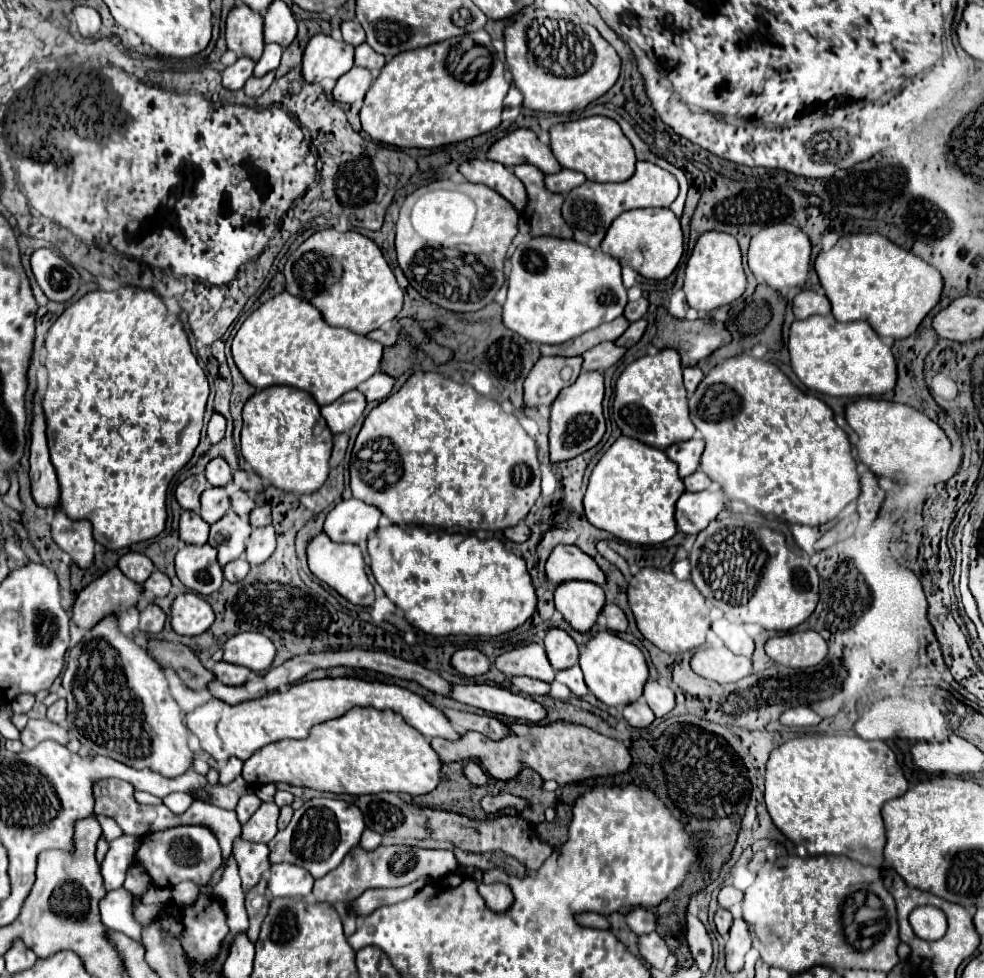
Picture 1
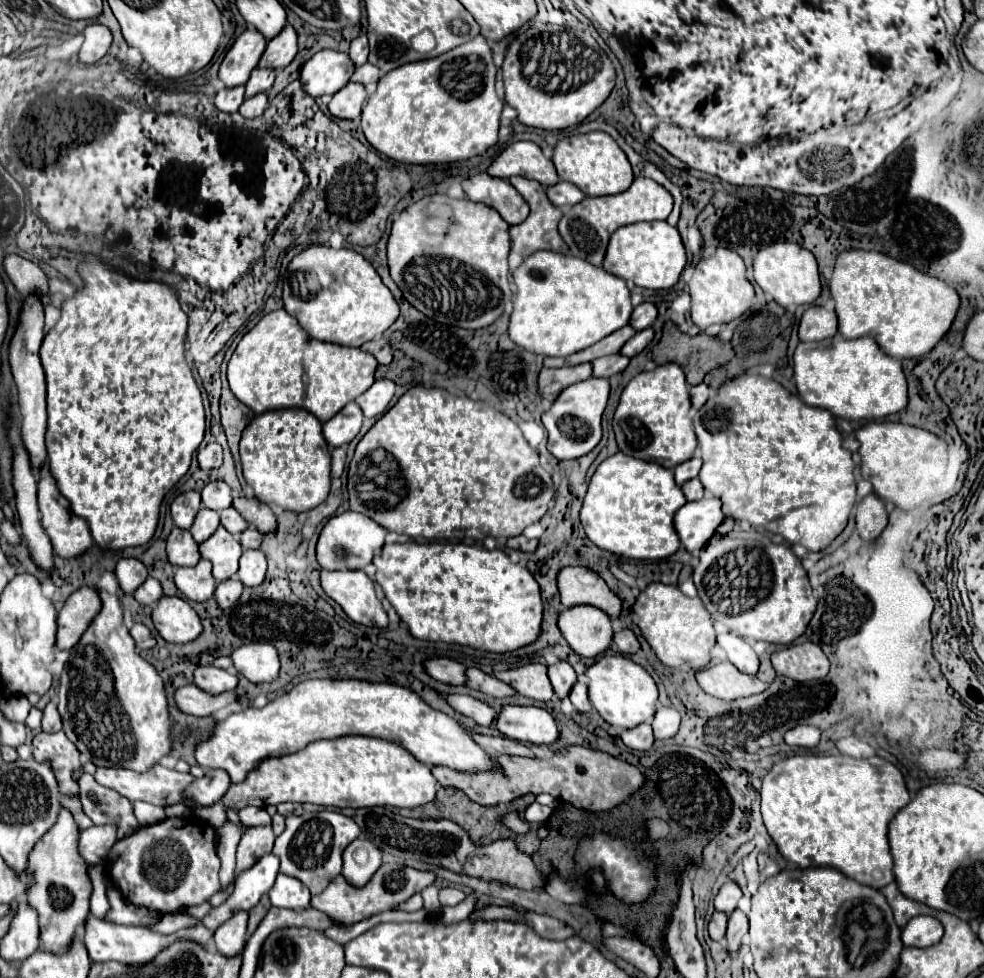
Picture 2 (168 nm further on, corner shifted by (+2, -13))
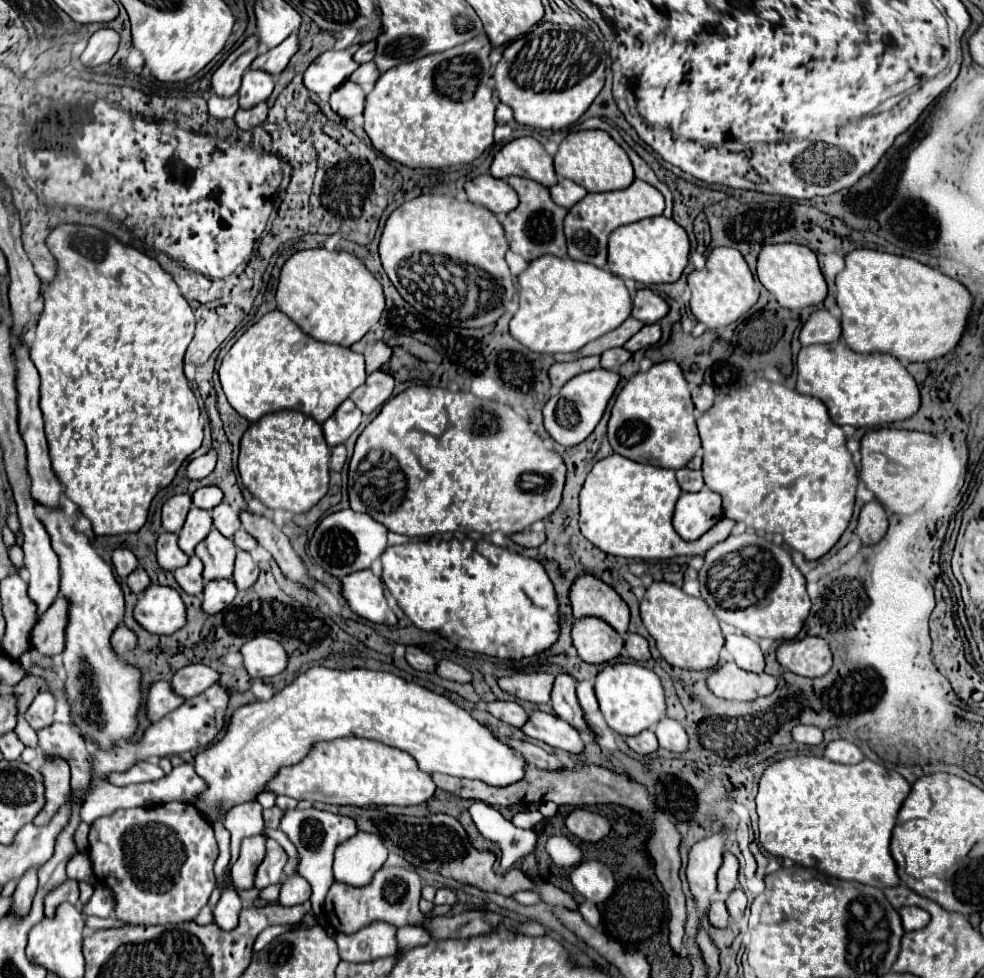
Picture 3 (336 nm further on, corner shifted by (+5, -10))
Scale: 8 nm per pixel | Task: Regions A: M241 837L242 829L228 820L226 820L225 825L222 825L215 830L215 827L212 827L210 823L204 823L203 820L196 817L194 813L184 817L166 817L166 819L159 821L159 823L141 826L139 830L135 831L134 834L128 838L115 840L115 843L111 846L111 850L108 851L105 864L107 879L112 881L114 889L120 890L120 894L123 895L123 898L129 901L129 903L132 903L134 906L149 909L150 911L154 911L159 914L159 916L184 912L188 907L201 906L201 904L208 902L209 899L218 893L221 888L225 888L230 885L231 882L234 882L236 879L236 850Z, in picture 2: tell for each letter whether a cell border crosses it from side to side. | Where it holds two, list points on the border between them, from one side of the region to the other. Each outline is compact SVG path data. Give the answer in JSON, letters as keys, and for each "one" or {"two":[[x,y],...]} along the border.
{"A":{"two":[[217,830],[215,849],[219,859],[218,879],[222,887]]}}

